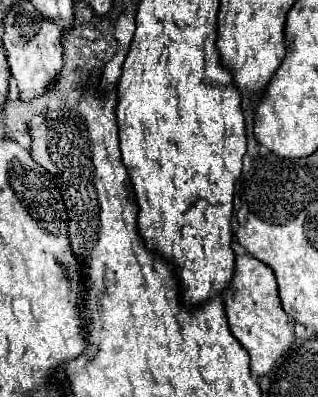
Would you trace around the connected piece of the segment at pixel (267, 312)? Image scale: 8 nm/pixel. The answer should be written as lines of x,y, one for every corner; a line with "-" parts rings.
249,254
235,256
235,274
225,288
223,300
231,334
251,356
251,372
265,376
295,340
295,320
281,306
273,270

